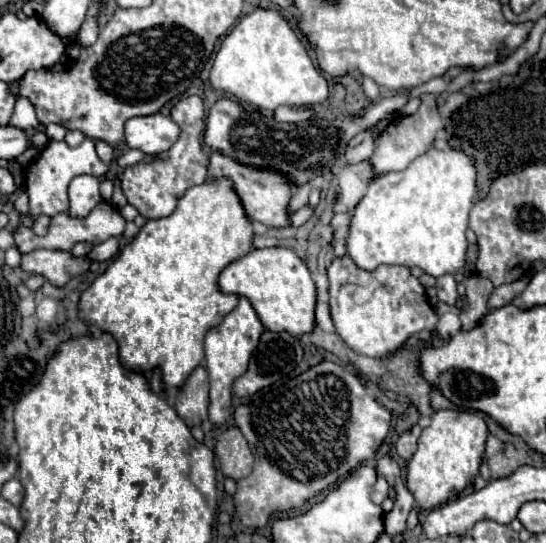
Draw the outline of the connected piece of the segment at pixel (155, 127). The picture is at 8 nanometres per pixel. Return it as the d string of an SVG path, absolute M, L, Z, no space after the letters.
M147 115L133 117L125 123L125 141L131 149L141 149L143 153L165 153L177 141L181 129L167 115Z

